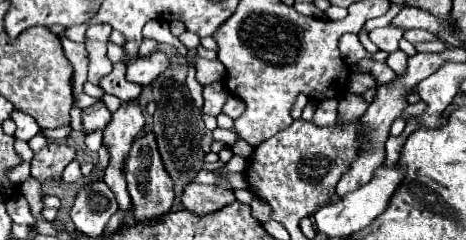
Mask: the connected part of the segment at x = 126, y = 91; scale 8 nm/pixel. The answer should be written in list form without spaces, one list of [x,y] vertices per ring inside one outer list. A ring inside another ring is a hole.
[[[116,63],[112,73],[106,75],[102,81],[100,81],[100,87],[110,93],[110,95],[116,95],[118,99],[122,99],[124,103],[126,101],[136,101],[140,97],[140,93],[144,91],[142,85],[138,83],[132,83],[126,79],[126,67],[122,63]]]

